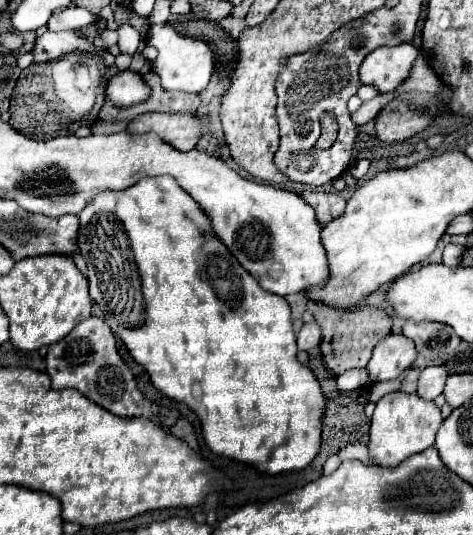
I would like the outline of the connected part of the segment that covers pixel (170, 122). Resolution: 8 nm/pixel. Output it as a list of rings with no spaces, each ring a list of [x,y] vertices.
[[[144,114],[128,124],[128,132],[130,136],[156,134],[172,148],[188,152],[196,146],[196,140],[208,132],[208,120],[188,114]]]

